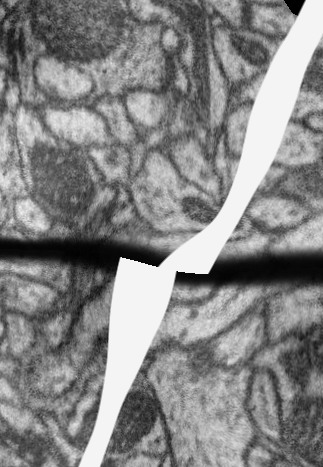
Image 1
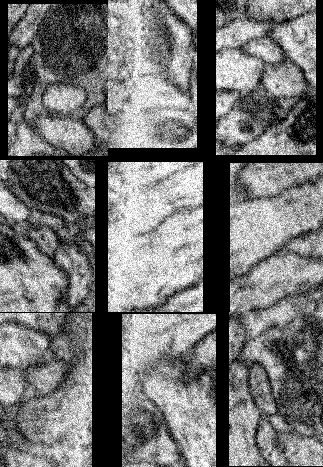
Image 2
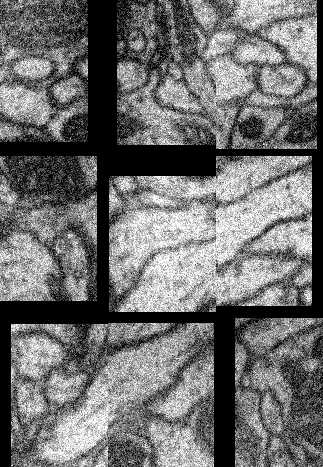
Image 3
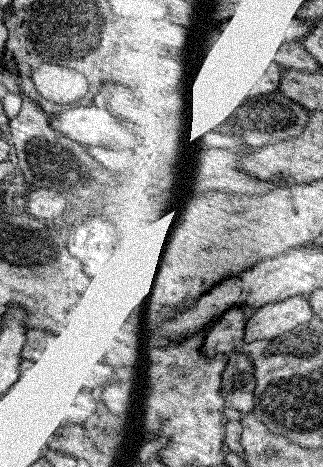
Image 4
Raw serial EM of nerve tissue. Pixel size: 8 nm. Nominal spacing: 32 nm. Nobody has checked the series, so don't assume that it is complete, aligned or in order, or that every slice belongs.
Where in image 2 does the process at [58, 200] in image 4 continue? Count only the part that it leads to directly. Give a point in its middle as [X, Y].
[9, 206]

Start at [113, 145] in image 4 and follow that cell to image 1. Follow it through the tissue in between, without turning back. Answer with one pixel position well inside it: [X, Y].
[84, 127]

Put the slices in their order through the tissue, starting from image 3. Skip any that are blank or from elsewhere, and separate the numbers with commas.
3, 2, 1, 4

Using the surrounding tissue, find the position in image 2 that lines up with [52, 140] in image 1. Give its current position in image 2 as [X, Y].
[48, 145]

